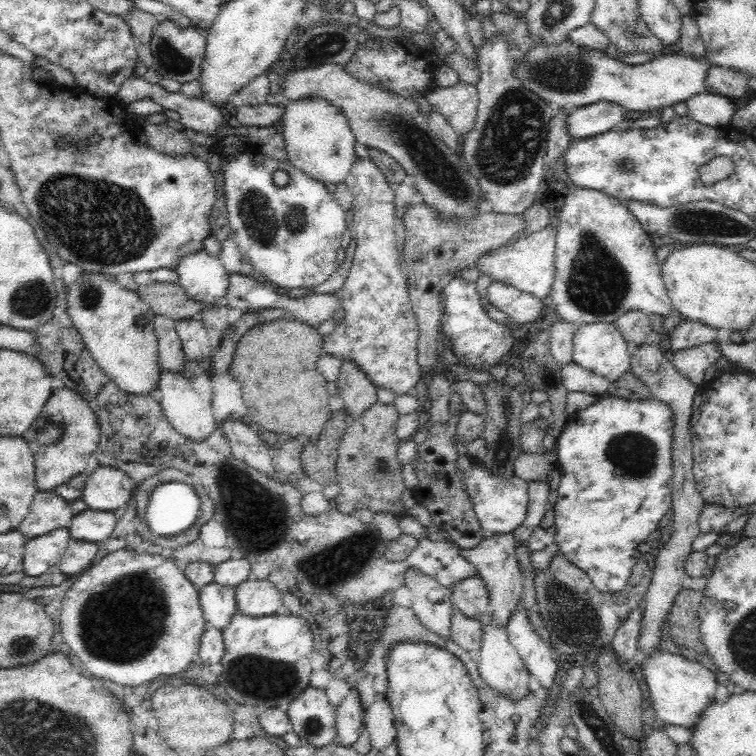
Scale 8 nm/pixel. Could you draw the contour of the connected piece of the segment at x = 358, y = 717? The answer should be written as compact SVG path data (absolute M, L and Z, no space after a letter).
M350 687L340 704L335 707L335 727L337 728L337 742L350 746L363 733L365 722L360 691Z

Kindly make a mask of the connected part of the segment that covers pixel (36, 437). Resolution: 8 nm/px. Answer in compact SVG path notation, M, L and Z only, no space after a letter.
M64 387L53 390L52 398L46 402L40 418L26 432L24 440L36 458L38 490L52 491L88 468L88 460L100 444L99 422L89 401Z

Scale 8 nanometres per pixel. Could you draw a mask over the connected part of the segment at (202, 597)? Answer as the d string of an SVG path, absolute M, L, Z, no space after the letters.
M213 580L201 586L197 593L206 626L222 630L229 618L237 613L233 587L222 586Z

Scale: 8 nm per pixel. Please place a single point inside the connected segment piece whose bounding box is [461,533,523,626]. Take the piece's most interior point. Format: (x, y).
(494, 557)

